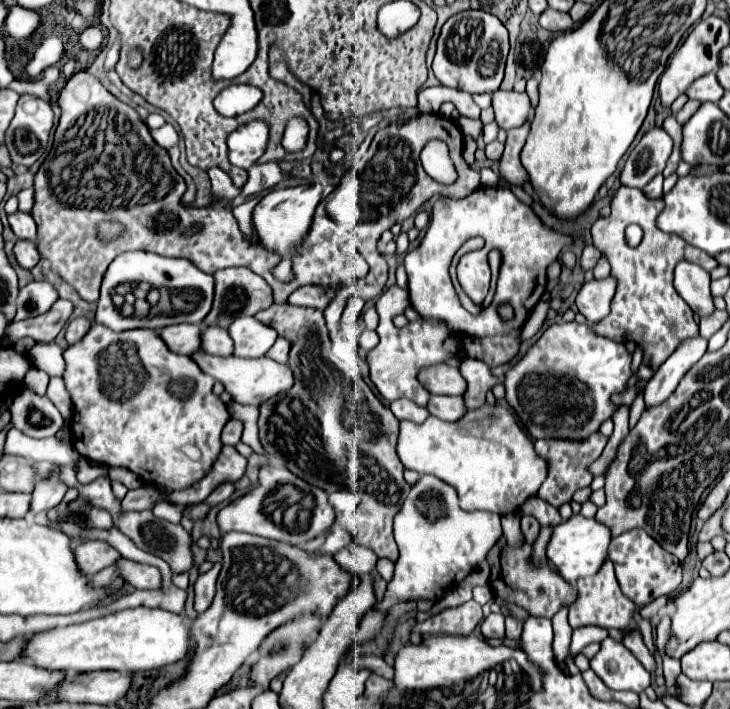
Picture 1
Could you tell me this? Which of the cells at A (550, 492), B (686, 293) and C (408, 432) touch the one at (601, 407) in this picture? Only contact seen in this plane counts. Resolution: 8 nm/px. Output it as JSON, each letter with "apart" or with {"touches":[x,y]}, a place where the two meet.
{"A":{"touches":[566,438]},"B":"apart","C":{"touches":[519,421]}}

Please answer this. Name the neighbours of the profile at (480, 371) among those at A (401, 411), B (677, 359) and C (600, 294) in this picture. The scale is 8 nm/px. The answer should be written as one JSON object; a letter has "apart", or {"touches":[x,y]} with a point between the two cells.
{"A":"apart","B":"apart","C":"apart"}

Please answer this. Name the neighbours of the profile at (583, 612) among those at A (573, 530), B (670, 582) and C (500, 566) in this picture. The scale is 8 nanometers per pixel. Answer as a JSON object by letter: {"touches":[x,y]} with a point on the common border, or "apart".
{"A":{"touches":[593,573]},"B":{"touches":[620,586]},"C":{"touches":[577,595]}}

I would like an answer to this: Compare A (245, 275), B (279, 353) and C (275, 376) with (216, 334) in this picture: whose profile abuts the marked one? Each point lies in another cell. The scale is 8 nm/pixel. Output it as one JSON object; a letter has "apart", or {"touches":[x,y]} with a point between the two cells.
{"A":{"touches":[214,325]},"B":"apart","C":{"touches":[215,354]}}

